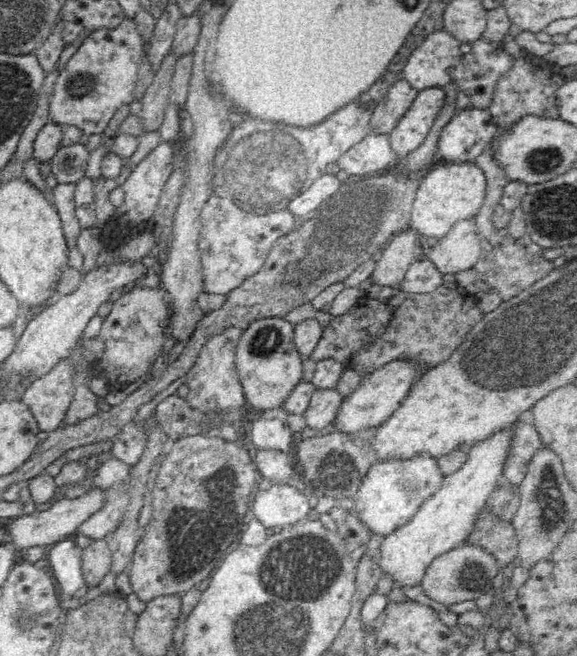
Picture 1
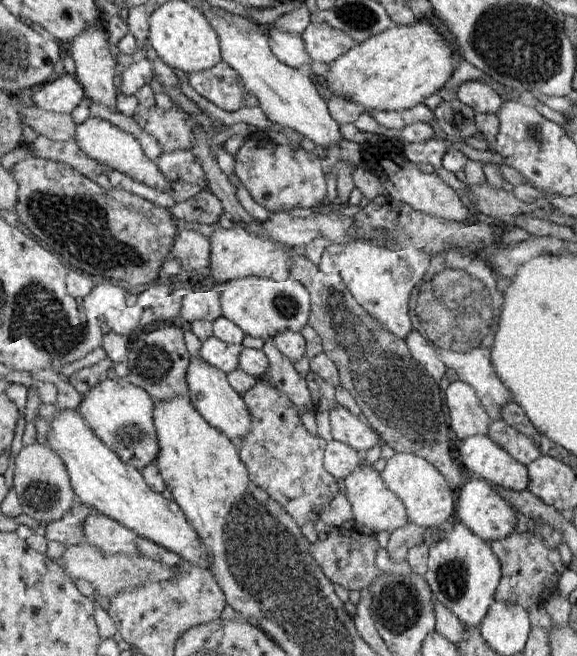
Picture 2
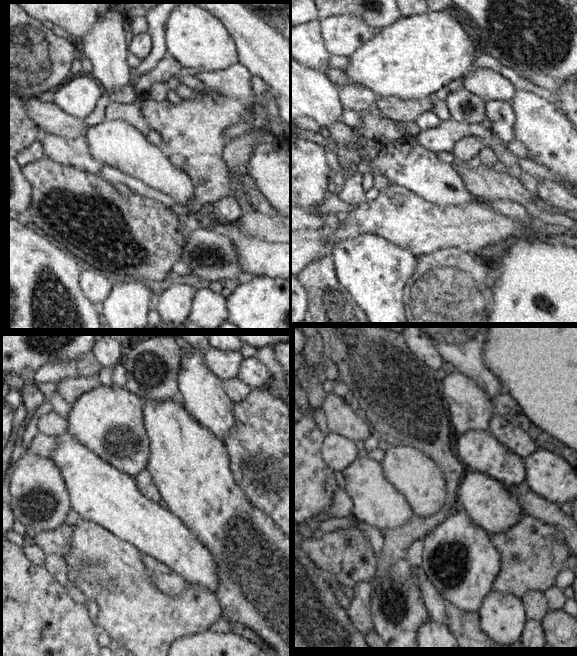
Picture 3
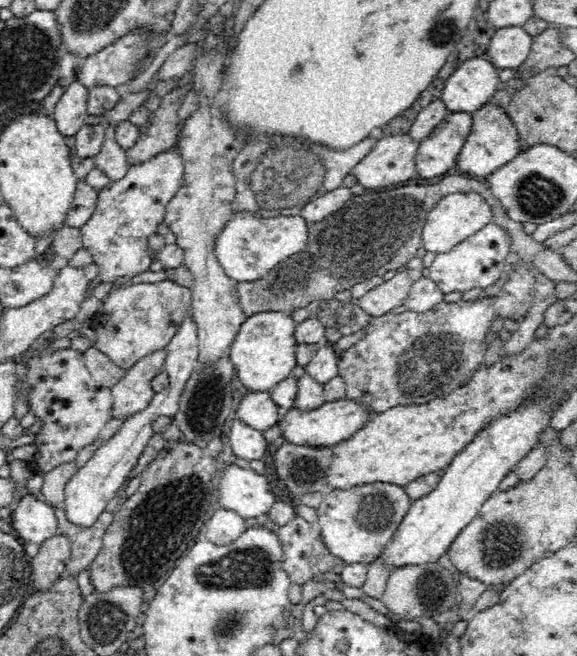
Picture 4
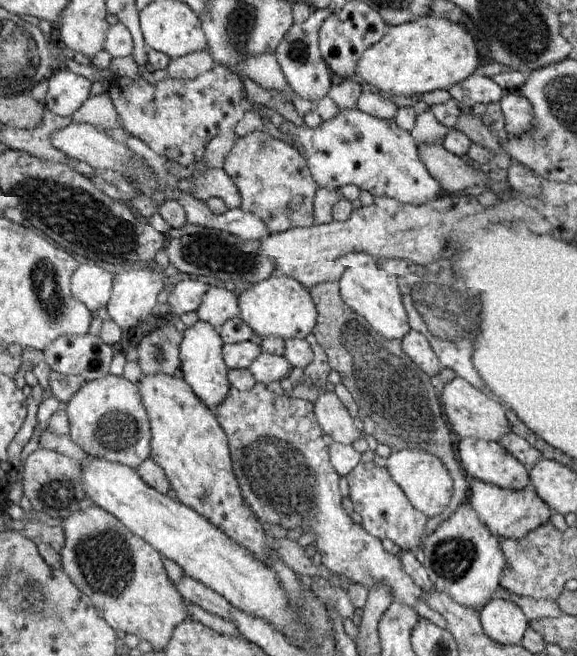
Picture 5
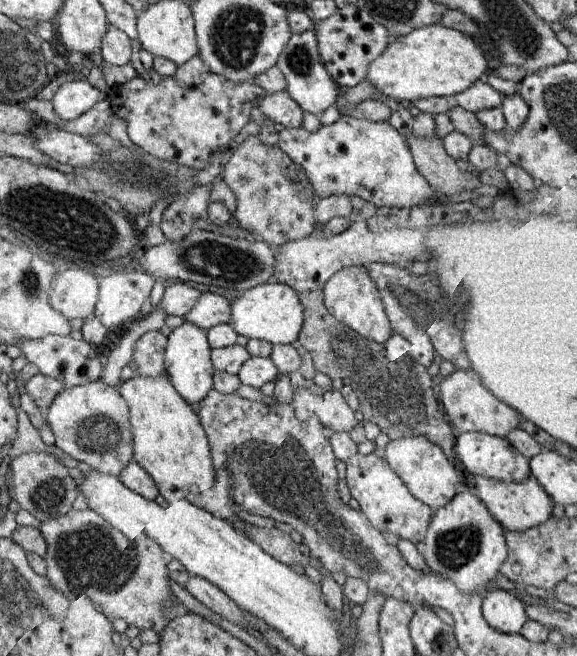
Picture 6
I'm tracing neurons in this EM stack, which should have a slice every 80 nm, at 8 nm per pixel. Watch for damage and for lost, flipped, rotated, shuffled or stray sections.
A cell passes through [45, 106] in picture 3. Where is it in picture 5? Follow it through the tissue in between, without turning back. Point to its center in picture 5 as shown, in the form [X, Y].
[24, 111]

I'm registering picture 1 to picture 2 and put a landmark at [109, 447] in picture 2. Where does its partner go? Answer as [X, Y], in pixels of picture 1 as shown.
[421, 509]

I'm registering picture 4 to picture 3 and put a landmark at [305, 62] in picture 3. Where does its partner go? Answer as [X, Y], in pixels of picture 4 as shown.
[32, 290]

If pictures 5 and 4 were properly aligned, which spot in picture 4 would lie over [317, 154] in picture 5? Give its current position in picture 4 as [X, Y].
[120, 275]

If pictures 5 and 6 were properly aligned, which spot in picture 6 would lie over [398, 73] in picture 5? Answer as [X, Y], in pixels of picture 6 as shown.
[399, 80]

